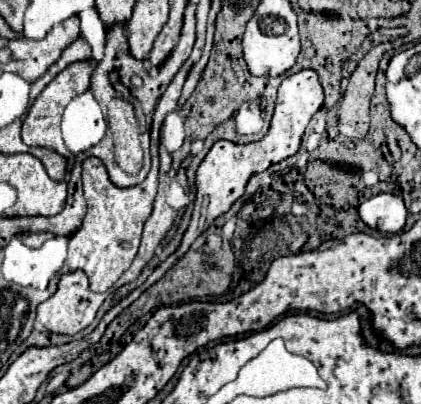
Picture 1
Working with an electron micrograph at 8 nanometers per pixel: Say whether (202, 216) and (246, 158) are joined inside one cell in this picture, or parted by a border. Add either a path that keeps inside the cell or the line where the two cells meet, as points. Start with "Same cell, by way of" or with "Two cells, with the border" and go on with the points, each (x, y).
Same cell, by way of (214, 204)

